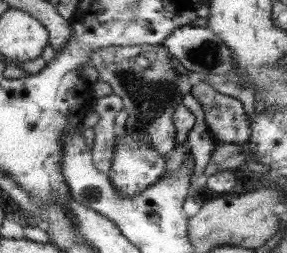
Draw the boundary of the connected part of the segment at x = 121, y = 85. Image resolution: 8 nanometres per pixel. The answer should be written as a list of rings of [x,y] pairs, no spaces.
[[[161,45],[109,46],[96,48],[90,54],[87,66],[97,68],[100,80],[112,86],[112,92],[120,96],[127,111],[128,129],[145,131],[150,141],[164,157],[176,147],[176,128],[173,112],[182,104],[182,98],[192,89],[189,77],[172,66],[167,47]]]

